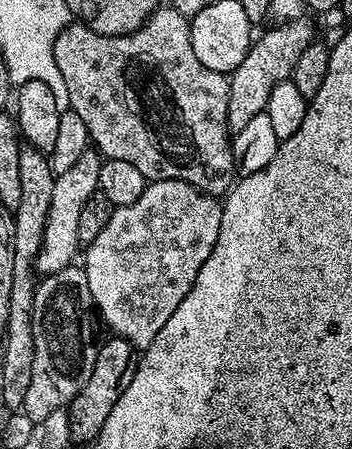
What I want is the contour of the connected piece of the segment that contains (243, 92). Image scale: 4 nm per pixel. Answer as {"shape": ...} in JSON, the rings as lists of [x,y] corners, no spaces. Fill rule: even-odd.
{"shape":[[[302,16],[290,22],[270,25],[270,30],[250,45],[247,56],[243,56],[243,64],[239,64],[239,68],[228,75],[227,124],[230,131],[236,132],[246,127],[253,116],[264,111],[267,100],[271,100],[271,91],[275,84],[292,79],[295,63],[303,48],[307,48],[307,44],[315,40],[313,26],[307,19],[308,17]]]}

